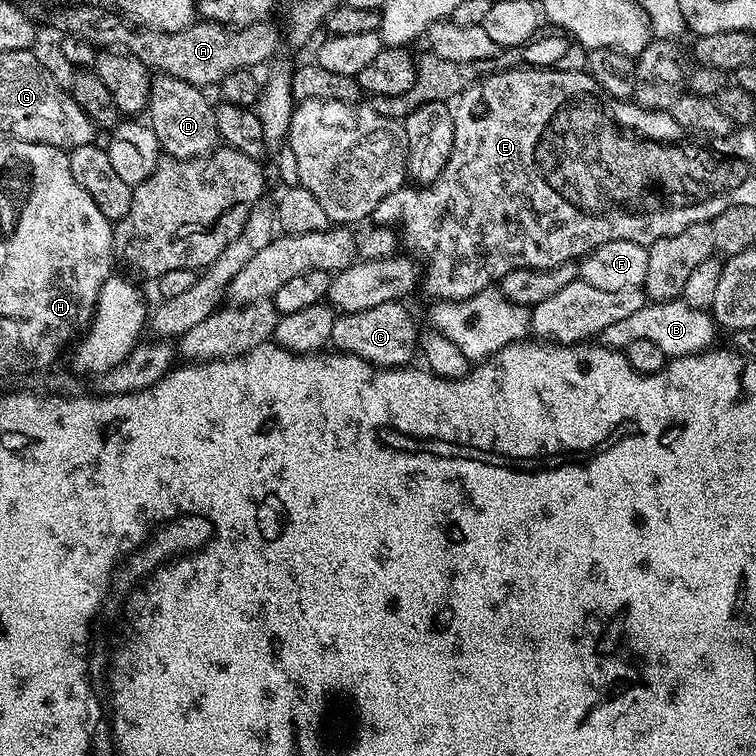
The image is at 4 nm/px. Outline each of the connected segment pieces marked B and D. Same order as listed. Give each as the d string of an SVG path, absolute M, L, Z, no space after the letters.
M677 298L644 303L642 310L637 310L635 314L629 314L627 318L606 326L606 330L600 332L598 340L605 348L622 350L630 346L630 342L646 338L662 350L665 358L675 358L709 351L717 343L716 332L718 333L718 325L713 320L711 311L695 308L683 298Z
M159 74L152 76L146 116L165 157L195 160L198 156L207 156L217 147L216 114L213 105L208 105L207 98L200 92L203 91L197 85L182 82L182 78Z

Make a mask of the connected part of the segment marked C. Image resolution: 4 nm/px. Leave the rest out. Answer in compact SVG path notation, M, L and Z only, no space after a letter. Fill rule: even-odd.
M391 300L382 302L382 306L370 306L370 310L337 315L330 341L331 347L335 351L362 358L378 368L402 368L411 365L413 363L412 355L415 357L418 352L418 327L416 328L411 314L403 308L404 306L401 301Z

